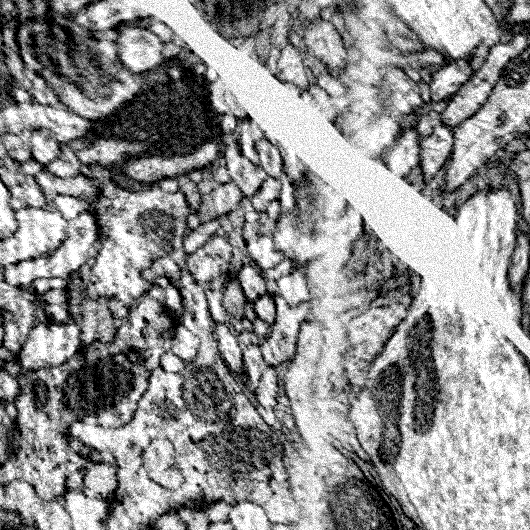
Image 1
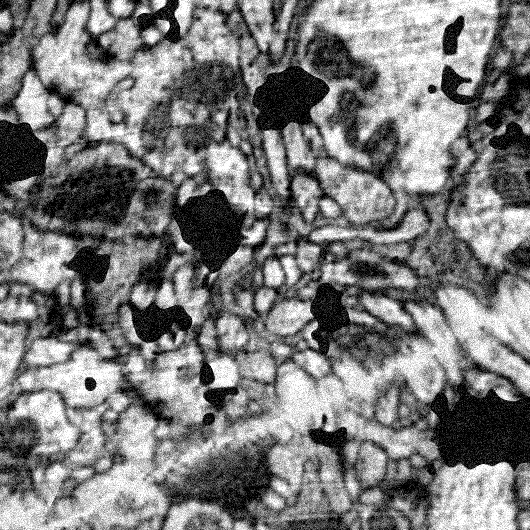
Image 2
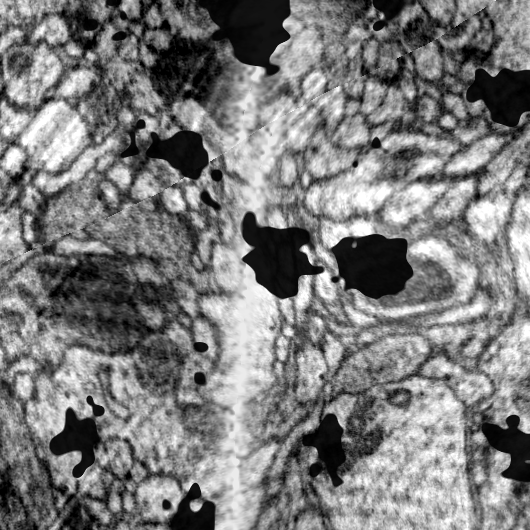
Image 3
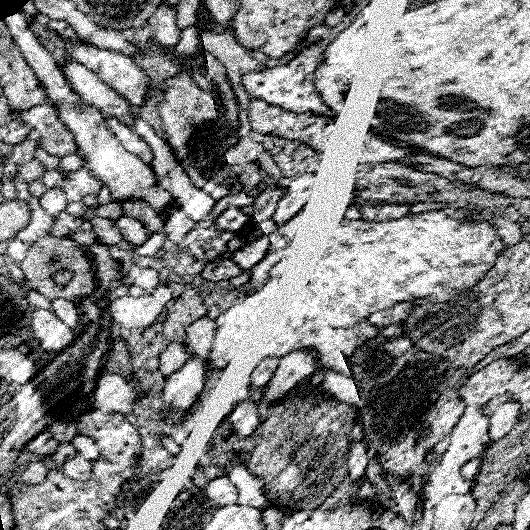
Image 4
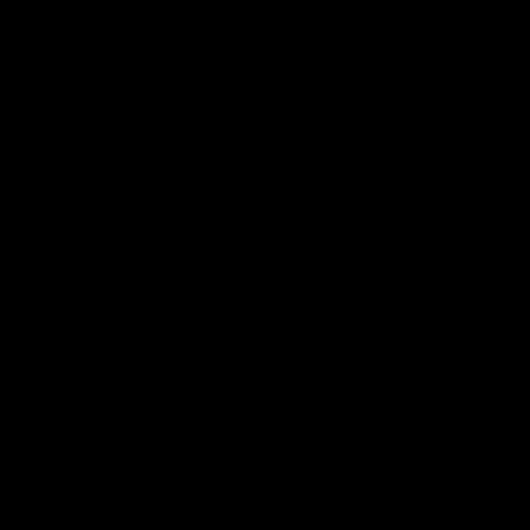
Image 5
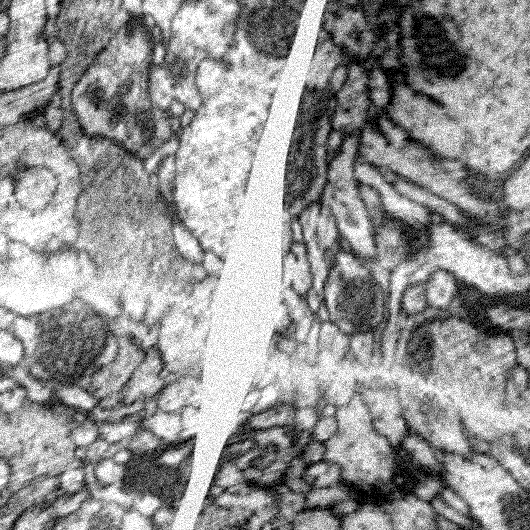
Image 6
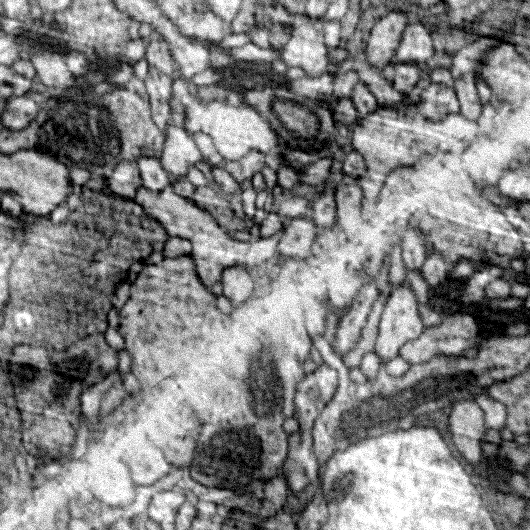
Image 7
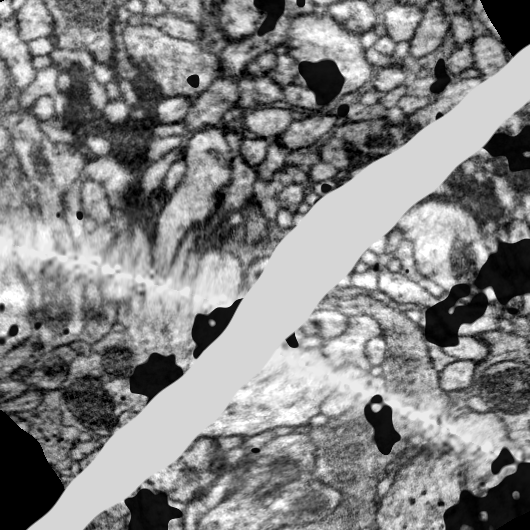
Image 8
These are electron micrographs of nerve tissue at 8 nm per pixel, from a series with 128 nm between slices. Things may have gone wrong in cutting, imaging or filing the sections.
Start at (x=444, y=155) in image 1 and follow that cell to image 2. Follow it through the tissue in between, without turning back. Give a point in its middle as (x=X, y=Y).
(x=466, y=312)

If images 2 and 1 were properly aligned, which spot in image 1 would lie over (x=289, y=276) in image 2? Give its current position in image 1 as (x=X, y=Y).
(x=285, y=297)

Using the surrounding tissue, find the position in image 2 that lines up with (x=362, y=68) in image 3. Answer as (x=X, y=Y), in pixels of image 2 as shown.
(x=341, y=467)

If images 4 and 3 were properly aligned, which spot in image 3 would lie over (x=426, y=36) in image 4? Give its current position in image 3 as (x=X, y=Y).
(x=441, y=445)

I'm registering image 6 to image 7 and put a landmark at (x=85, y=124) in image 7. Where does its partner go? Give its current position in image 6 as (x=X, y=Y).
(x=68, y=350)

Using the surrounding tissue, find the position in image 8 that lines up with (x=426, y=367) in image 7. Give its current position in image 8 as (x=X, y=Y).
(x=72, y=183)

